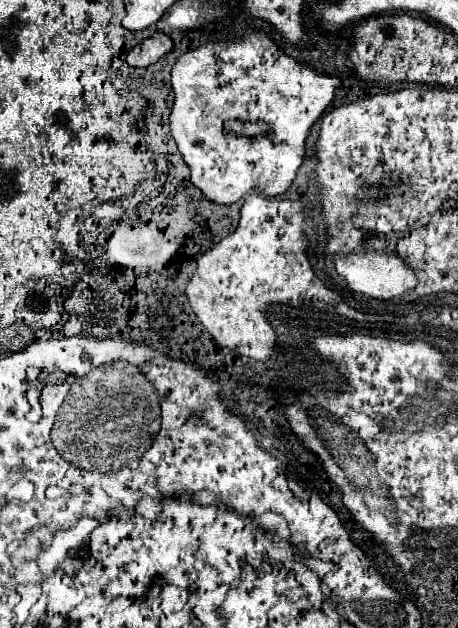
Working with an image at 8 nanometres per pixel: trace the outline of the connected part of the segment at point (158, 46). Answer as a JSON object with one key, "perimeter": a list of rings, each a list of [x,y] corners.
{"perimeter":[[[155,32],[151,38],[143,40],[139,46],[135,46],[129,52],[127,64],[133,68],[145,68],[145,66],[155,64],[159,58],[163,58],[171,50],[173,50],[173,40],[167,34]]]}

